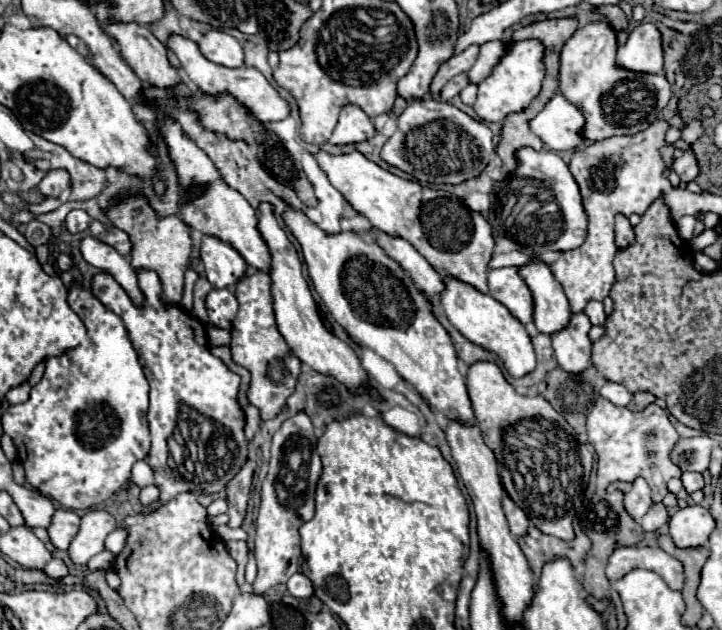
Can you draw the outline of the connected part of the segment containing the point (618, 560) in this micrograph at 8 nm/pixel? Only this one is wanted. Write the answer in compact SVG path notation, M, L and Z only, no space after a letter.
M620 547L616 549L608 559L606 577L610 581L620 579L634 567L658 573L668 583L668 587L674 591L682 589L682 583L684 583L682 563L676 557L662 551L660 547Z

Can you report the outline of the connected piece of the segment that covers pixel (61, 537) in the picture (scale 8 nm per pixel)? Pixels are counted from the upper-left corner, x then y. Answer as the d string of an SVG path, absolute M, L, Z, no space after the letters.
M58 509L54 513L52 525L48 527L50 533L50 541L60 549L66 551L70 547L70 541L74 539L74 535L78 533L80 527L80 515L76 511L70 509Z

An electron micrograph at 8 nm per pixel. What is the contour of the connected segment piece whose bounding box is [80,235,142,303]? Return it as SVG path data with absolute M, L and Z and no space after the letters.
M86 235L80 241L80 251L82 251L82 257L90 265L94 265L94 267L98 267L102 271L112 273L114 279L126 289L130 299L134 299L134 303L142 301L142 293L138 289L138 281L136 281L134 269L130 267L130 263L114 247L98 241L92 235Z

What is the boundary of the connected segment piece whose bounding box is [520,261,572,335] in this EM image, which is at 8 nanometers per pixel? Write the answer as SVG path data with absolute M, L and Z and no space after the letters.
M544 261L520 267L520 275L534 295L534 325L544 335L554 335L568 327L570 307L562 285L552 277Z

